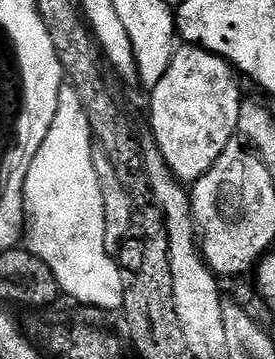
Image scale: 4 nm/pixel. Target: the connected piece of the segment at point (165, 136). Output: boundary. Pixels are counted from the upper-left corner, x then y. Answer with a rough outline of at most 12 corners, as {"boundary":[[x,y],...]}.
{"boundary":[[176,49],[151,90],[153,143],[194,185],[236,139],[234,68]]}

